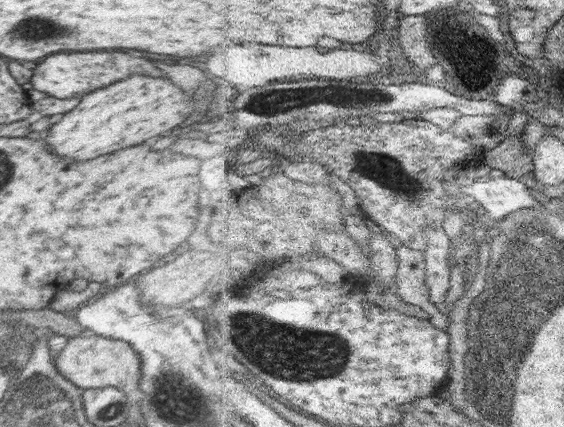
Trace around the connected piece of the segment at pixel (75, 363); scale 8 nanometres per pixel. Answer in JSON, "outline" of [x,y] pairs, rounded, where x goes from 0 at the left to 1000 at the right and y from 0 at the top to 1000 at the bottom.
{"outline":[[[163,780],[161,792],[165,792],[165,838],[151,838],[151,801],[154,801],[151,792],[126,792],[105,824],[101,838],[94,838],[103,871],[144,916],[154,909],[202,904],[229,925],[232,916],[246,909],[252,883],[248,871],[252,843],[232,810],[213,792],[186,792],[168,780]]]}

